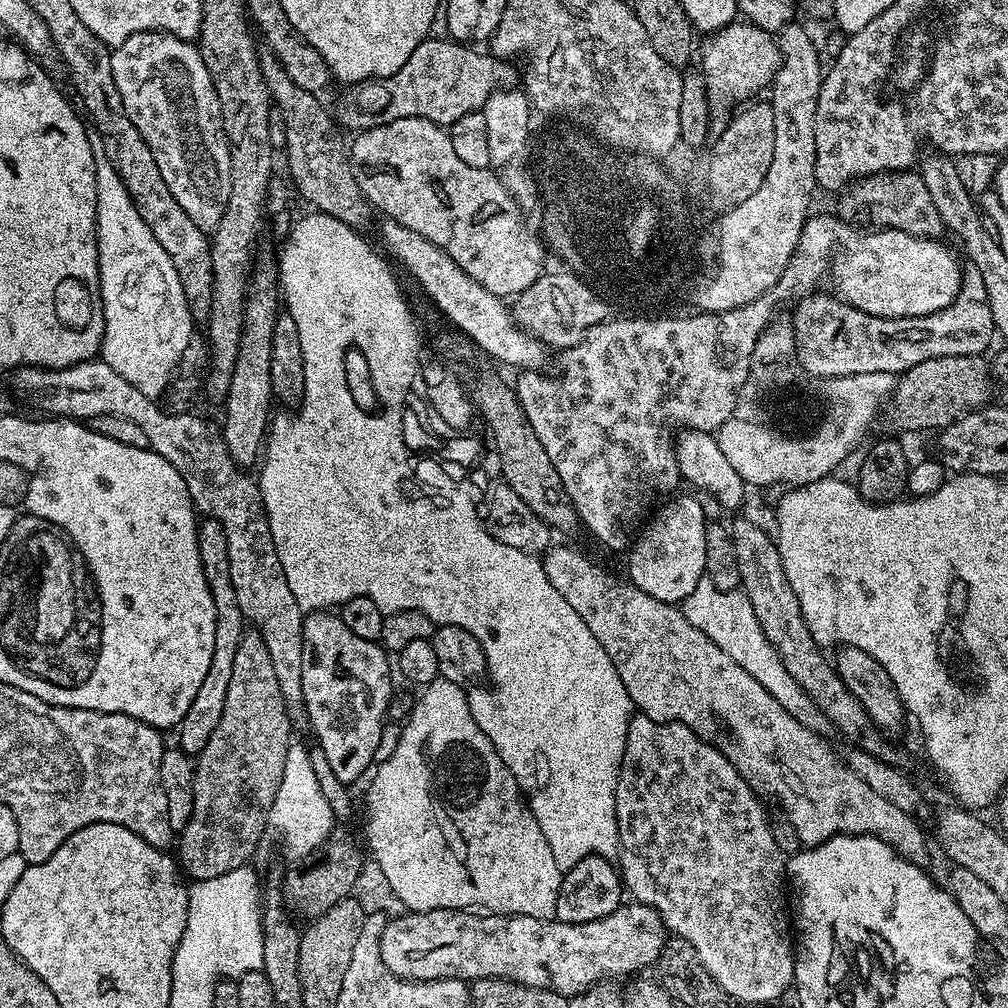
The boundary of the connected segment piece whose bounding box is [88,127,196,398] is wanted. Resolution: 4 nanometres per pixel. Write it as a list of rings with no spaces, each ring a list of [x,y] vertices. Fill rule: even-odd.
[[[94,127],[88,128],[90,150],[96,159],[94,166],[94,182],[96,183],[96,203],[102,208],[101,233],[98,234],[99,248],[98,270],[100,271],[100,301],[104,311],[104,341],[100,343],[99,355],[110,366],[110,370],[118,370],[130,386],[142,390],[142,394],[159,398],[166,383],[166,377],[180,360],[180,355],[188,348],[188,340],[192,336],[195,321],[186,294],[182,290],[182,282],[178,278],[178,270],[174,270],[174,262],[162,246],[158,246],[158,238],[150,234],[150,226],[142,222],[142,214],[134,206],[130,194],[126,190],[126,182],[110,166],[106,158],[106,150],[102,147],[102,138]]]

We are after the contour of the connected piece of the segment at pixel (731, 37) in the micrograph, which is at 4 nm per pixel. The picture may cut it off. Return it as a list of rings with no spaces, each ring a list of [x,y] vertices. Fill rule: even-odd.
[[[740,20],[711,33],[705,40],[700,70],[704,74],[707,101],[710,102],[711,137],[717,138],[727,128],[734,109],[771,85],[781,65],[781,54],[779,43],[771,33]]]

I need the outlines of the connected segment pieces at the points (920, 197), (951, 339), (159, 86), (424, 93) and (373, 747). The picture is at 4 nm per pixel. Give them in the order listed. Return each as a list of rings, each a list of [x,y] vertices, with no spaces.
[[[912,170],[899,174],[885,172],[878,176],[865,176],[843,189],[840,198],[840,219],[860,226],[871,226],[876,230],[893,228],[911,236],[929,238],[939,237],[939,232],[945,231],[944,223],[934,206],[934,198],[926,190],[924,179]]]
[[[979,282],[961,283],[954,302],[934,314],[903,316],[901,320],[866,314],[851,308],[835,295],[816,295],[805,295],[795,305],[794,328],[800,332],[804,364],[812,373],[821,376],[865,374],[871,371],[903,374],[911,367],[934,358],[979,356],[991,342],[992,336],[994,340],[986,286]]]
[[[135,32],[126,38],[126,42],[115,45],[112,48],[110,58],[110,70],[114,70],[114,83],[118,86],[118,94],[122,94],[122,106],[126,106],[126,114],[130,114],[130,122],[138,126],[138,134],[146,138],[146,146],[150,146],[150,154],[154,154],[154,162],[158,162],[158,171],[162,173],[162,179],[170,194],[178,201],[178,206],[190,214],[190,222],[198,227],[211,230],[222,222],[222,214],[226,214],[226,202],[230,202],[230,150],[228,139],[224,133],[224,119],[222,118],[222,106],[218,102],[218,90],[214,90],[214,82],[210,78],[210,70],[206,70],[206,62],[202,62],[202,54],[199,47],[191,40],[183,40],[172,36],[168,32]]]
[[[451,38],[443,39],[423,40],[418,50],[414,50],[414,54],[406,58],[406,66],[402,66],[402,70],[394,74],[383,76],[380,80],[363,80],[357,84],[347,85],[343,89],[344,93],[336,100],[336,108],[334,104],[336,123],[344,130],[353,128],[353,133],[356,134],[366,132],[374,126],[398,122],[398,118],[426,118],[441,126],[451,126],[454,122],[458,122],[458,118],[462,118],[462,114],[481,111],[484,103],[500,89],[511,88],[517,83],[517,69],[515,72],[509,61],[501,60],[491,54],[479,56],[472,49],[475,47],[467,43],[457,42]]]
[[[317,610],[305,615],[302,698],[308,724],[316,735],[315,743],[326,754],[326,762],[330,762],[330,770],[334,770],[338,782],[355,785],[355,780],[373,767],[380,735],[386,727],[387,704],[394,696],[392,676],[394,668],[389,653],[375,640],[358,638],[335,611]]]

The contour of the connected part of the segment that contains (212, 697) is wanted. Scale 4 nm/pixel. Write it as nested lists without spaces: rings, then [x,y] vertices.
[[[207,518],[199,521],[198,558],[202,558],[202,574],[206,574],[206,586],[210,586],[210,594],[214,598],[214,655],[210,657],[210,670],[206,670],[206,679],[198,686],[198,694],[194,694],[194,702],[190,702],[190,710],[181,718],[178,725],[180,740],[178,746],[189,754],[199,754],[210,742],[210,734],[214,734],[214,726],[222,718],[222,706],[226,706],[226,690],[230,687],[230,673],[234,671],[234,654],[238,650],[238,642],[244,637],[246,621],[238,606],[238,598],[234,595],[234,586],[230,582],[230,553],[226,550],[226,530],[217,520]]]

